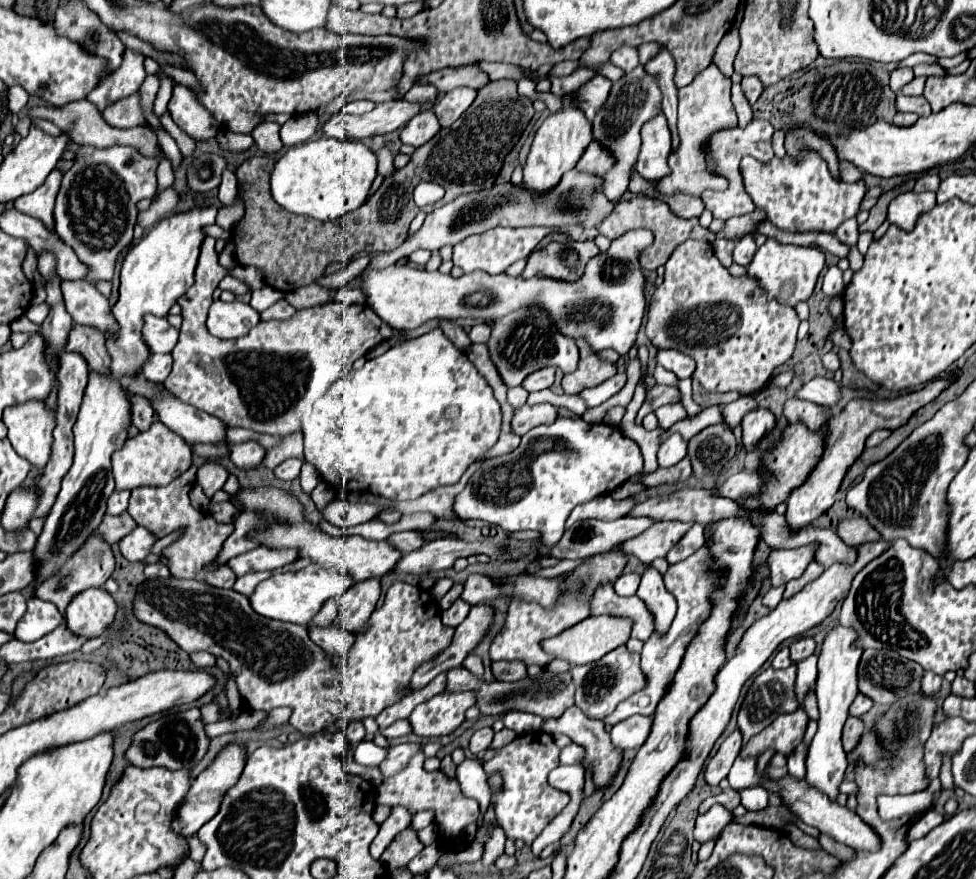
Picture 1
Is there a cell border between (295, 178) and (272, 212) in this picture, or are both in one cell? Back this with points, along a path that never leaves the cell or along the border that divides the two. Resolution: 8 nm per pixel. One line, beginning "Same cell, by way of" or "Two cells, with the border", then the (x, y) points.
Two cells, with the border (276, 161), (271, 172), (270, 191), (275, 202), (293, 214), (308, 216), (323, 222), (335, 221), (347, 214), (347, 212), (357, 210), (366, 202)

